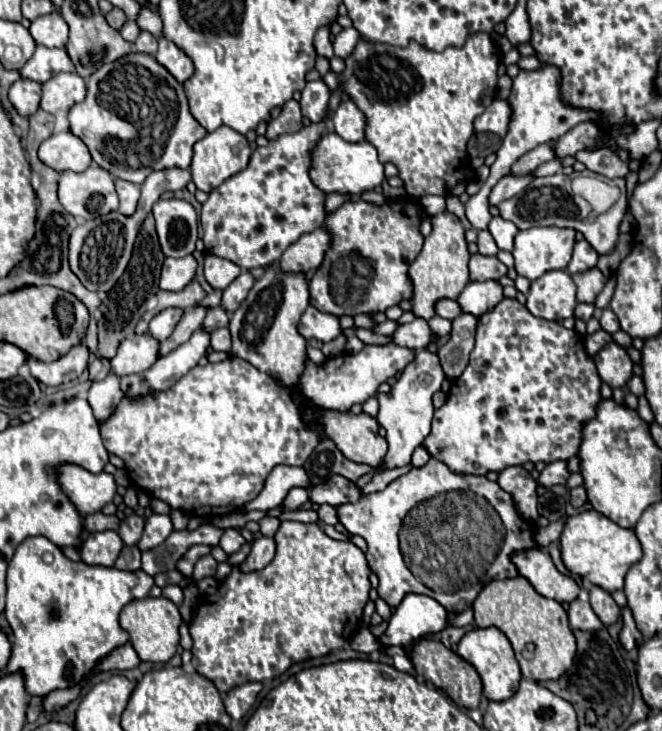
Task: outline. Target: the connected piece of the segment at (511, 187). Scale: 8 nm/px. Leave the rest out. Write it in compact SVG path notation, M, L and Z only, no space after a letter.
M506 175L506 177L502 177L496 185L494 185L494 189L492 189L492 193L490 193L490 205L500 205L502 201L506 201L506 199L510 199L510 197L514 197L516 193L520 193L528 183L532 181L532 175L526 175L526 177L510 177L510 175Z

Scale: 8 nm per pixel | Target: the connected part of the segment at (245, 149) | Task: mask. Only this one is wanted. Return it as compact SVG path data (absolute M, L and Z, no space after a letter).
M218 127L216 131L208 133L202 141L198 141L194 145L194 157L192 157L192 165L190 165L192 181L200 191L210 193L212 189L222 185L232 175L244 171L248 167L250 155L252 155L252 151L250 151L250 145L248 145L244 135L236 133L230 127Z

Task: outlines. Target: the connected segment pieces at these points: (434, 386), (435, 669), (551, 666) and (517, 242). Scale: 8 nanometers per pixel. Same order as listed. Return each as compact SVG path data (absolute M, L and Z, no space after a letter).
M422 349L416 353L414 361L406 365L398 381L392 385L390 393L386 395L376 395L380 403L380 411L376 421L386 429L386 441L390 445L386 453L386 461L382 469L394 469L410 463L410 457L418 445L424 443L424 439L430 435L430 425L432 425L432 395L440 391L440 385L444 381L444 373L440 367L440 361L436 353L430 353L428 349Z
M420 639L418 643L414 643L412 653L410 653L410 659L414 663L416 673L422 675L424 679L432 681L442 691L446 691L450 695L450 699L458 707L464 707L464 709L476 709L476 707L480 707L480 699L482 699L482 681L480 681L480 675L458 653L454 653L452 649L446 649L440 641Z
M524 577L490 581L474 605L476 627L498 627L512 643L516 659L522 669L522 677L534 681L556 681L572 667L576 659L576 637L568 625L568 615L558 601L546 599L534 591Z
M534 227L518 231L514 239L514 259L518 275L534 281L546 271L566 269L574 247L574 229Z

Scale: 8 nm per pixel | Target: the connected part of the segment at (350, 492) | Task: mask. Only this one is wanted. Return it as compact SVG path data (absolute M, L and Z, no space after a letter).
M330 477L328 483L322 483L322 485L316 485L310 493L310 501L312 503L318 503L318 505L332 505L332 507L338 507L342 503L354 503L358 497L360 497L360 489L344 479L344 477Z

